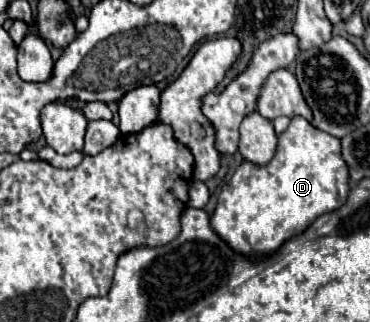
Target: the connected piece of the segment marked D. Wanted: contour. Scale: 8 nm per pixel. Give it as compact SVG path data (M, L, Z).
M293 116L287 130L279 134L279 146L271 162L257 166L243 160L223 186L211 226L233 250L257 258L257 254L277 250L293 234L301 234L321 214L337 210L347 194L349 170L341 156L341 140L317 130L305 118Z

